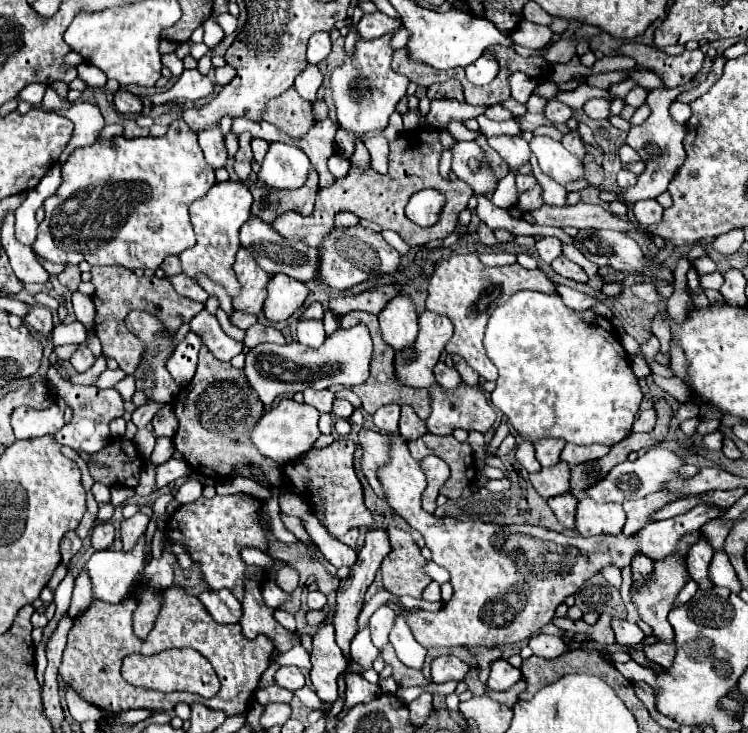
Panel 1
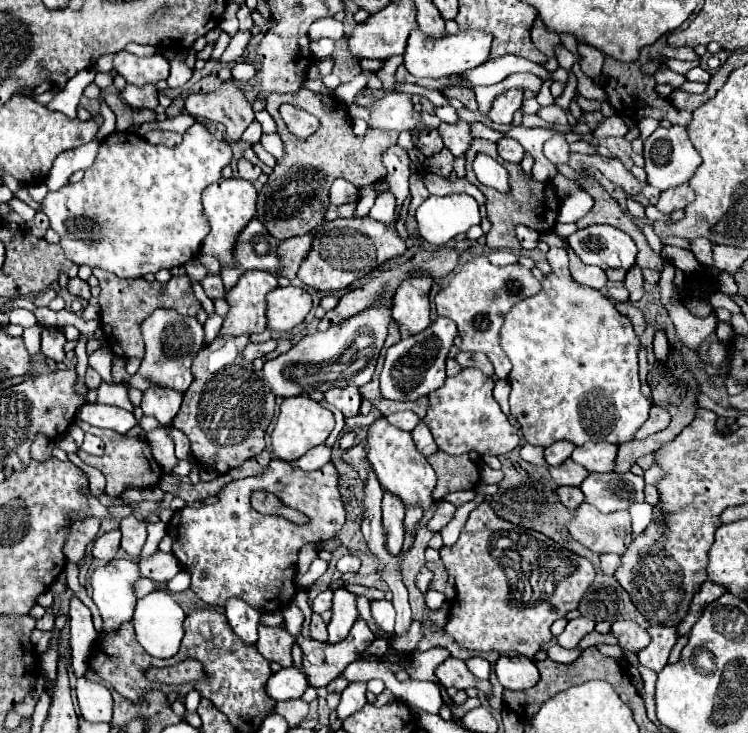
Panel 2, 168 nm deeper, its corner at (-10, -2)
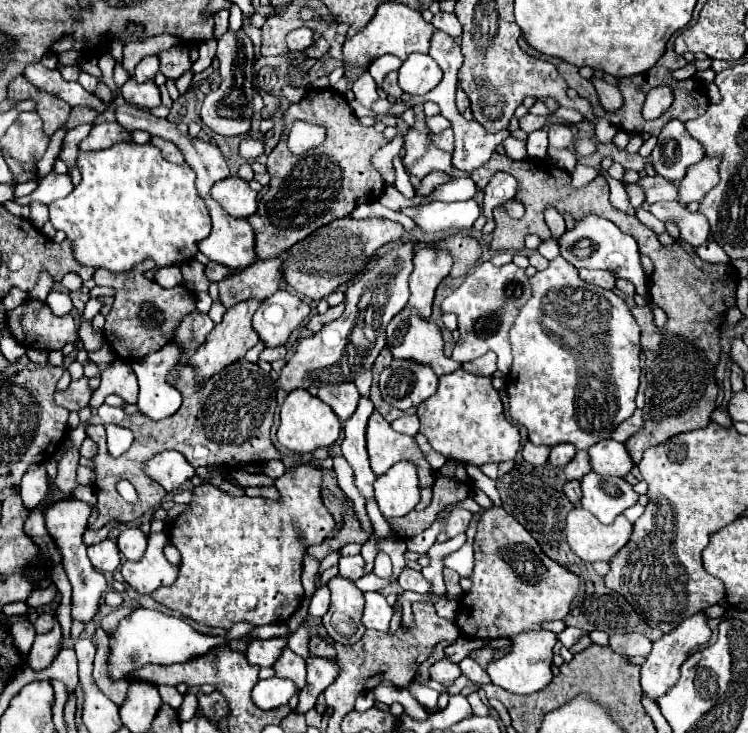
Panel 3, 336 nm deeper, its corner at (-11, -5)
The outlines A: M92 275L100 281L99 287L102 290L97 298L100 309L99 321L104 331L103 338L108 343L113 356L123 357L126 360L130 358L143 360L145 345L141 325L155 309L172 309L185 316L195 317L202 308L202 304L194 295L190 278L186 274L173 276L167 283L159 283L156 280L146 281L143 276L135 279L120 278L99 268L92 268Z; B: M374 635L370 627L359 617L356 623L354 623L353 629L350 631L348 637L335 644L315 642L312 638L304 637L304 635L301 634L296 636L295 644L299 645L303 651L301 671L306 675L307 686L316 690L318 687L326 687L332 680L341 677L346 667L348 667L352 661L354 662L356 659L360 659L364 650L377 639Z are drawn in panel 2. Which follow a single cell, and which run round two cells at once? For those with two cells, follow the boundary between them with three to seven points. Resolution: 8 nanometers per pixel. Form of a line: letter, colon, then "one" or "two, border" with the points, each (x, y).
A: one
B: one

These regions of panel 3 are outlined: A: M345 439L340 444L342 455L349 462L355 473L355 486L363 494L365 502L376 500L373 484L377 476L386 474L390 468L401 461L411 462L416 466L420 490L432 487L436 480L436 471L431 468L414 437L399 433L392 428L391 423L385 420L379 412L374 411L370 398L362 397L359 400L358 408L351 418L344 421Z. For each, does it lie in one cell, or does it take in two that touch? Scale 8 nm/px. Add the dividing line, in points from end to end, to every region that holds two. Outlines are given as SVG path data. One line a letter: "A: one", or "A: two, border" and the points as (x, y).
A: two, border (373, 410), (366, 426), (365, 443), (370, 470), (376, 476)

